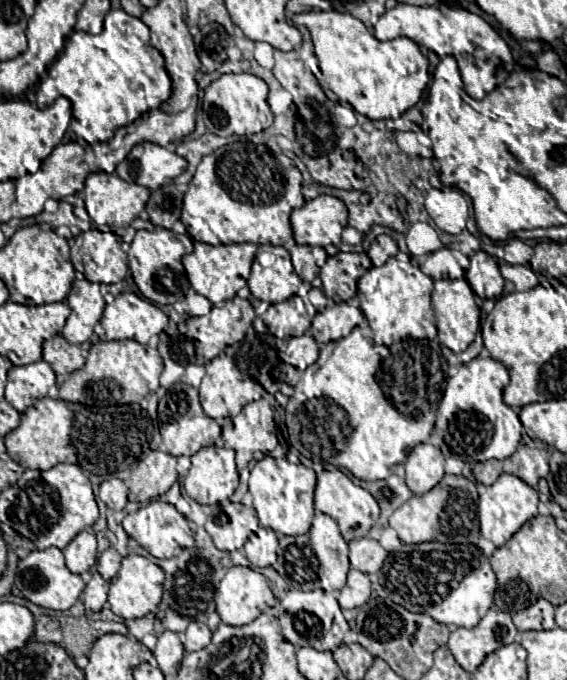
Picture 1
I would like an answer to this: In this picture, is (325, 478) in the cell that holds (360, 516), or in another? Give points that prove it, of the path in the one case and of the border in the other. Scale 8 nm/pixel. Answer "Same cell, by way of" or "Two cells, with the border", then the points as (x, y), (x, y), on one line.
Same cell, by way of (340, 497)

